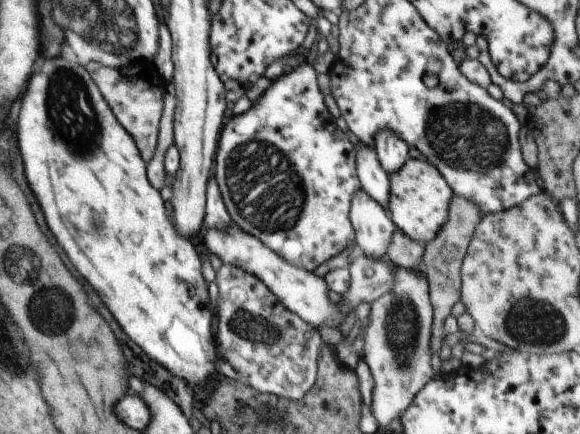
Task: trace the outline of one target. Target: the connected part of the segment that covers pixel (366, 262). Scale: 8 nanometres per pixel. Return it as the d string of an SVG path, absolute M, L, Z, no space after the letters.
M359 252L352 255L354 261L348 266L351 283L342 295L342 301L336 304L342 315L354 312L358 304L370 304L384 293L392 290L395 278L390 260L376 261L366 258Z

